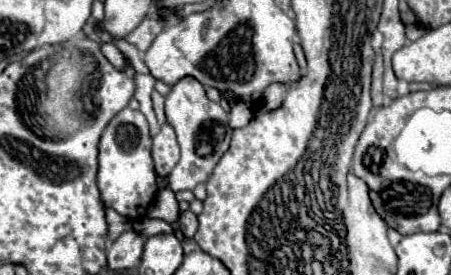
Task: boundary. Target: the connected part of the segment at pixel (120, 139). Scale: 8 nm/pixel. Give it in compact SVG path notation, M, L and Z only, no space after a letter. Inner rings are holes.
M123 108L105 128L99 142L99 174L97 186L105 206L117 210L129 220L145 216L149 204L157 196L157 176L151 160L151 134L147 118L139 110Z

